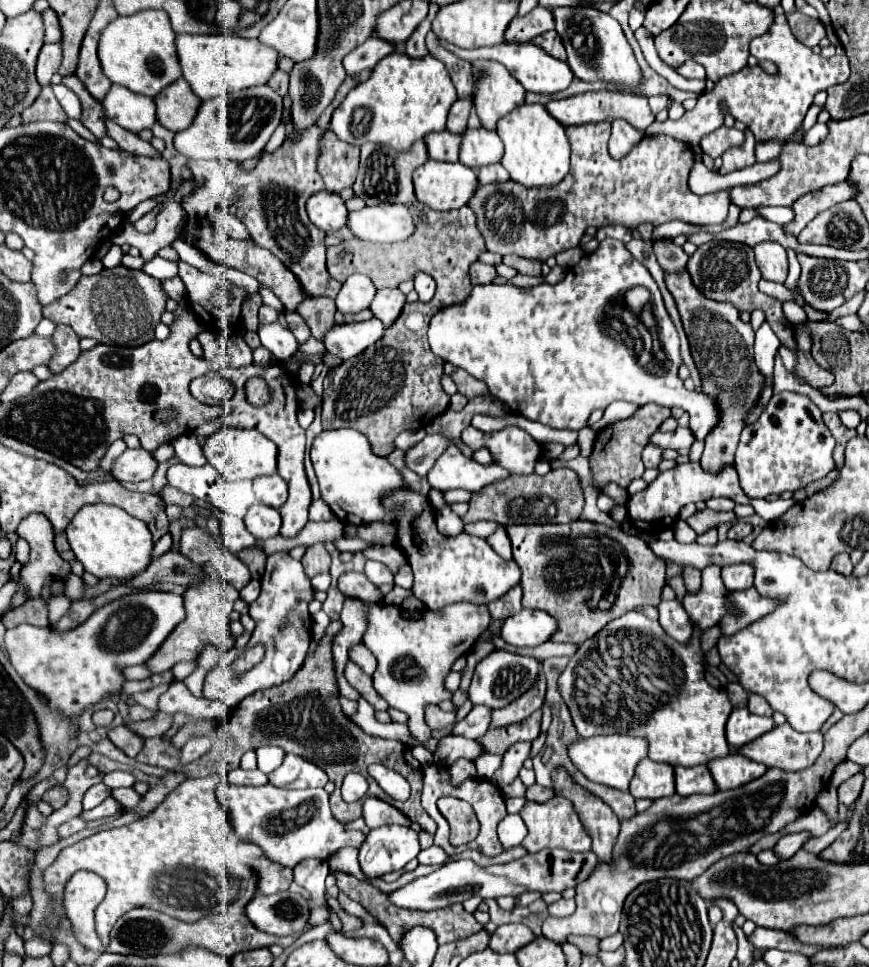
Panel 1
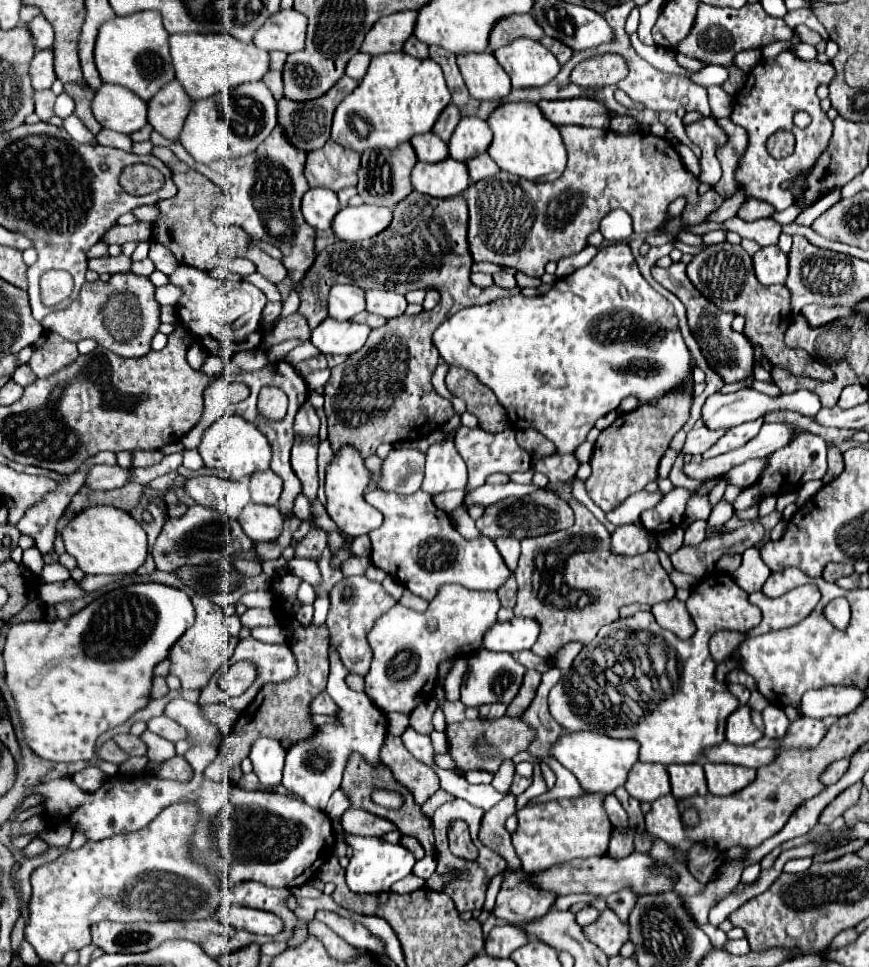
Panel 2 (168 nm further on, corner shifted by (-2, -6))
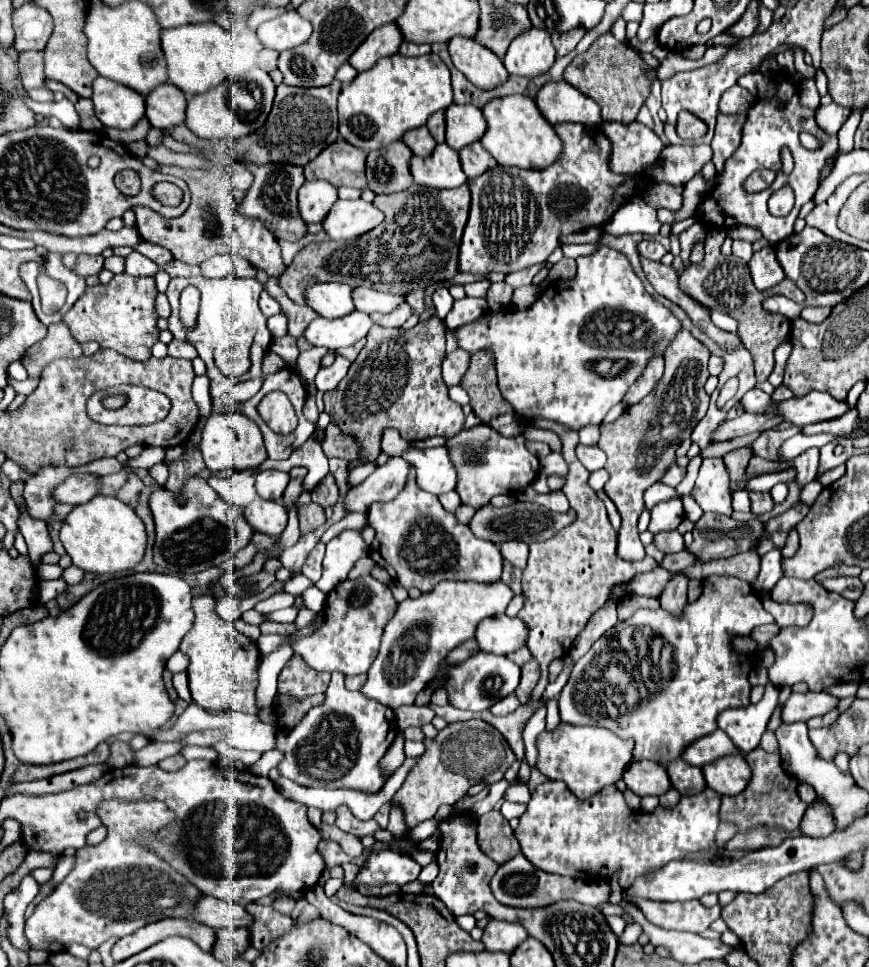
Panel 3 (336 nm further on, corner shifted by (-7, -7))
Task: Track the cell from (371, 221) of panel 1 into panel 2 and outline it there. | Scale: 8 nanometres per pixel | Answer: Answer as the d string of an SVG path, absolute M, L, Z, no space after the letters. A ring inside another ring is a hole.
M377 205L343 207L333 221L333 231L341 241L373 239L391 225L391 209Z

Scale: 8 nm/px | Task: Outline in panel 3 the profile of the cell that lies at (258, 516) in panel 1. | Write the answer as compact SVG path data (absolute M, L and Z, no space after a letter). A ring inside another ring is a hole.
M256 498L244 508L244 516L256 532L268 536L280 536L288 524L288 510L272 500Z

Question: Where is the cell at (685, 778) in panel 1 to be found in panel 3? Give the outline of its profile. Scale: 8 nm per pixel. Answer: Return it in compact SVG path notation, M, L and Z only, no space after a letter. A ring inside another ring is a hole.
M676 758L676 760L672 760L672 762L666 764L666 770L668 770L668 776L670 776L672 788L676 788L682 796L696 794L702 788L706 788L702 770L698 766L684 764L680 758Z

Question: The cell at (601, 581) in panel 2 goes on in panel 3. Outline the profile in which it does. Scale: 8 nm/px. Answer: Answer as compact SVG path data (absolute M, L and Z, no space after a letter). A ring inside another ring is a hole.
M536 418L532 420L532 424L536 428L556 432L562 440L562 456L568 464L568 476L562 492L566 494L570 508L576 512L576 520L556 532L552 538L530 544L530 558L522 576L522 592L526 596L526 604L518 612L518 618L528 626L526 646L538 660L542 672L538 684L530 694L530 700L538 698L544 692L548 684L548 664L556 658L562 658L570 650L572 642L576 640L580 630L584 630L590 616L604 606L612 588L616 584L630 582L636 574L650 572L658 566L658 562L650 556L642 558L640 562L628 562L616 554L618 532L608 520L604 502L588 486L588 470L580 466L580 460L574 454L578 446L578 432L544 418Z

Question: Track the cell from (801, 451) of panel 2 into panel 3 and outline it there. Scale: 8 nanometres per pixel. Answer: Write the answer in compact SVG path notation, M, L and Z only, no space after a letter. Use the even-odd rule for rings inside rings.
M736 492L736 494L732 494L732 508L738 510L738 512L750 512L748 492Z

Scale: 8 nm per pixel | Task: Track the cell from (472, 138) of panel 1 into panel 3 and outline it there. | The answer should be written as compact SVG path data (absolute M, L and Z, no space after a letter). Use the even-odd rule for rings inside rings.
M450 104L446 108L446 144L460 150L466 144L480 140L486 130L482 110L472 104Z

